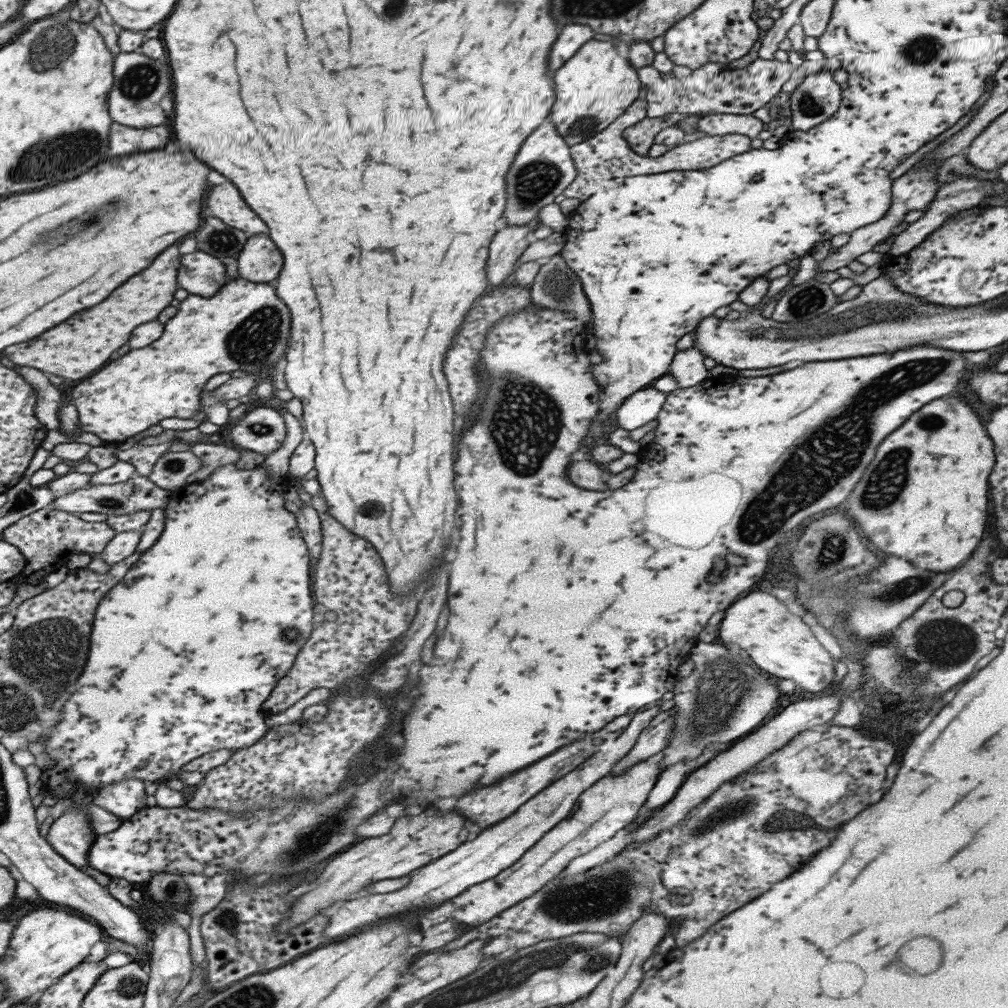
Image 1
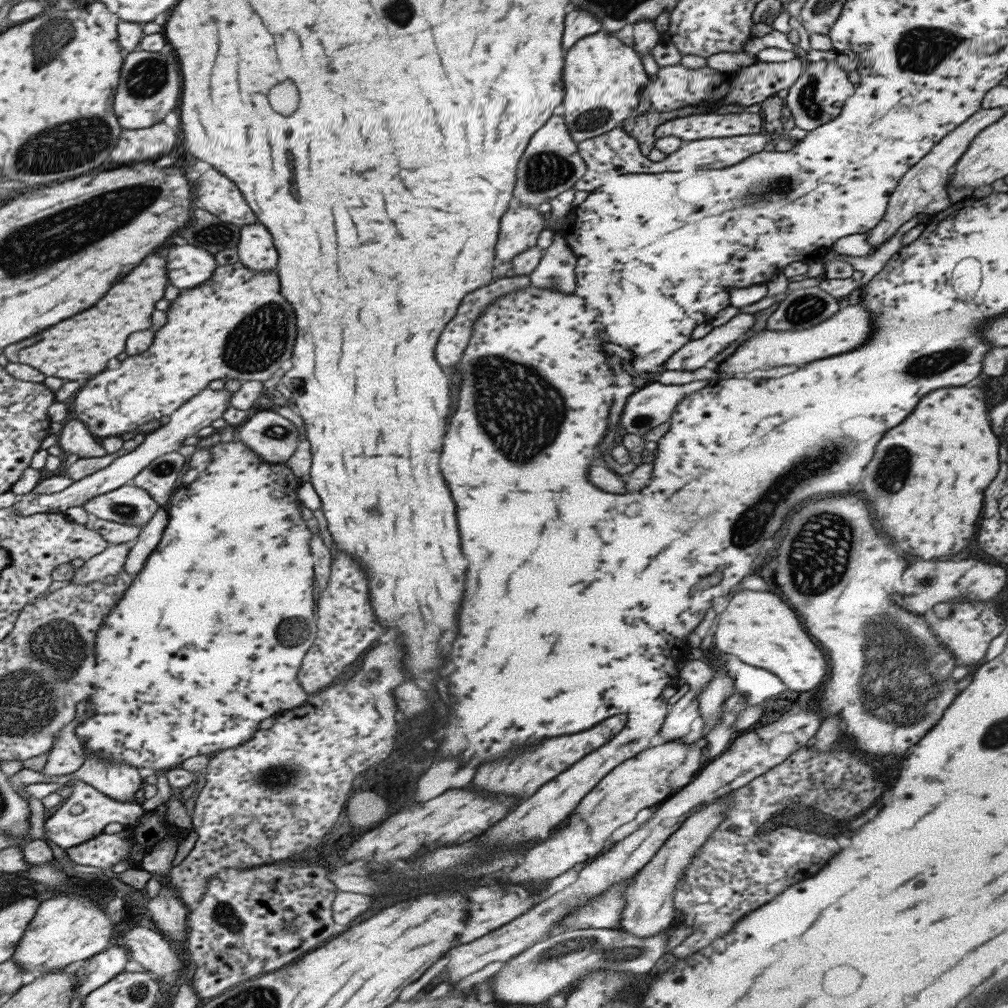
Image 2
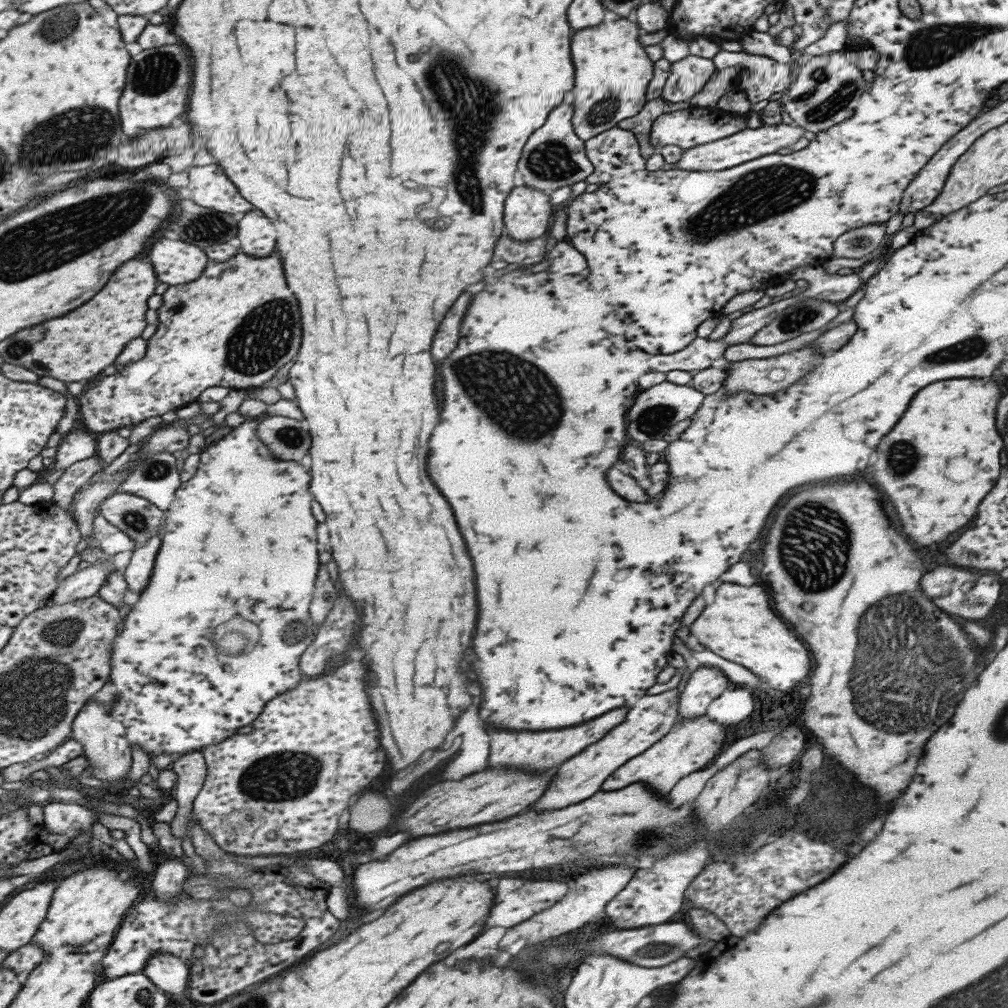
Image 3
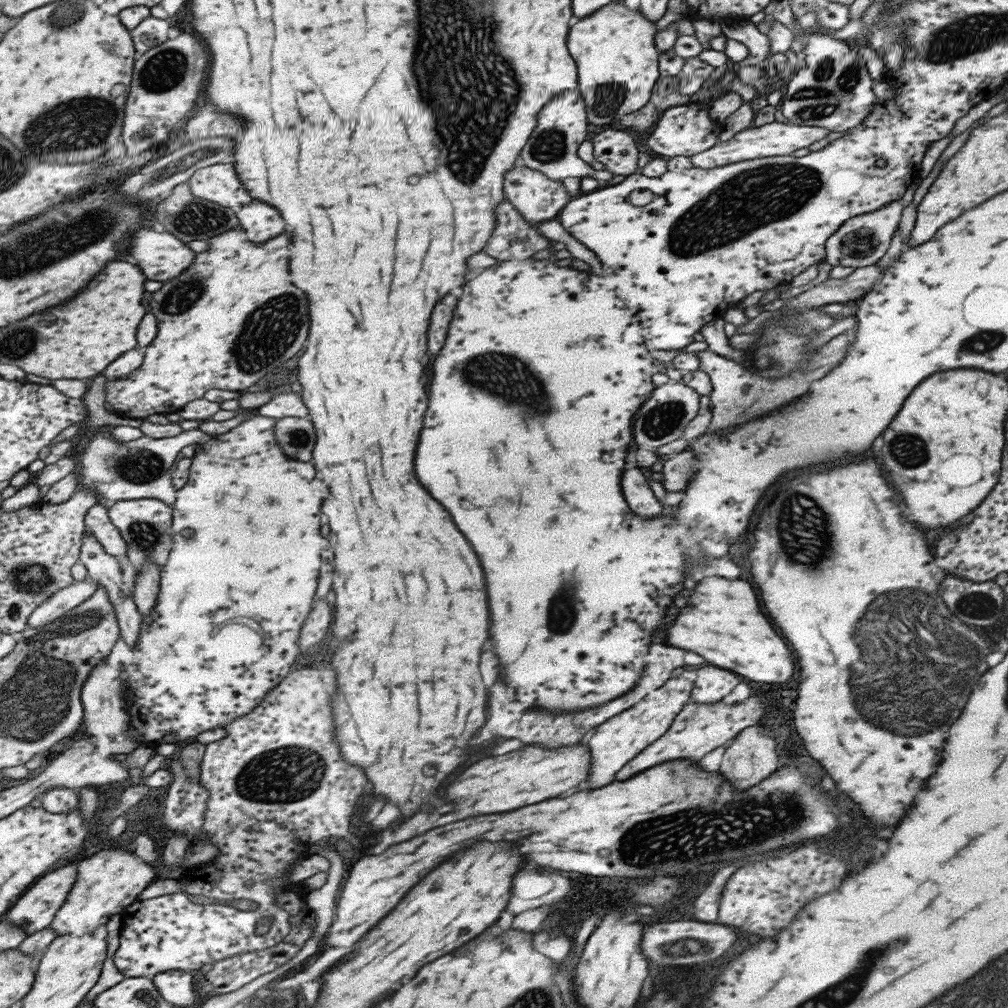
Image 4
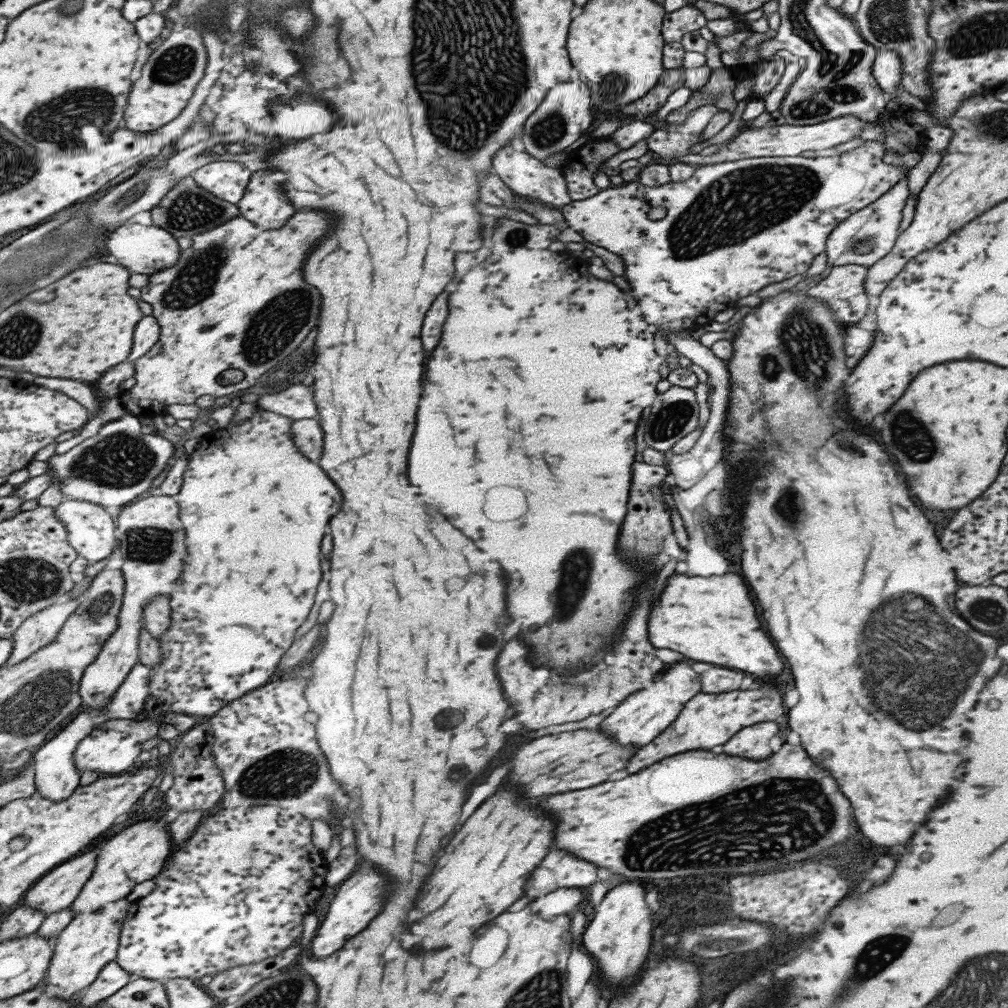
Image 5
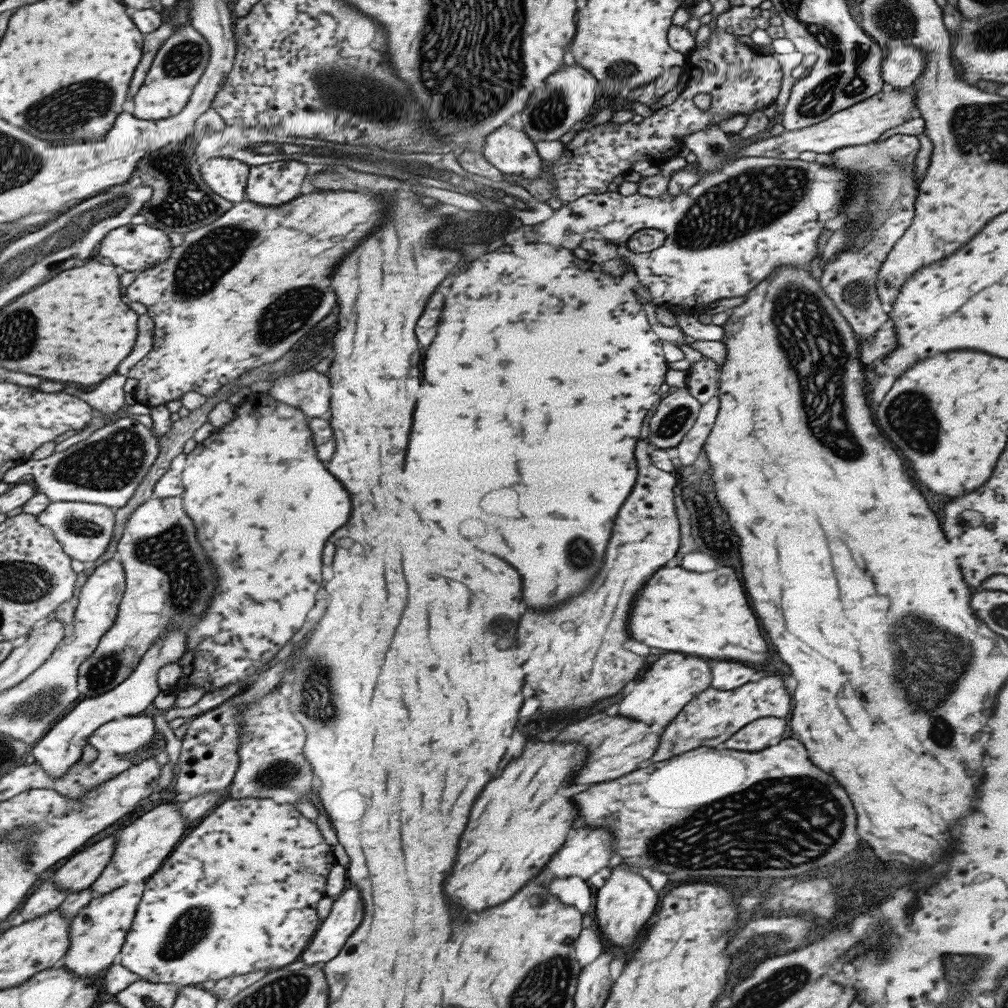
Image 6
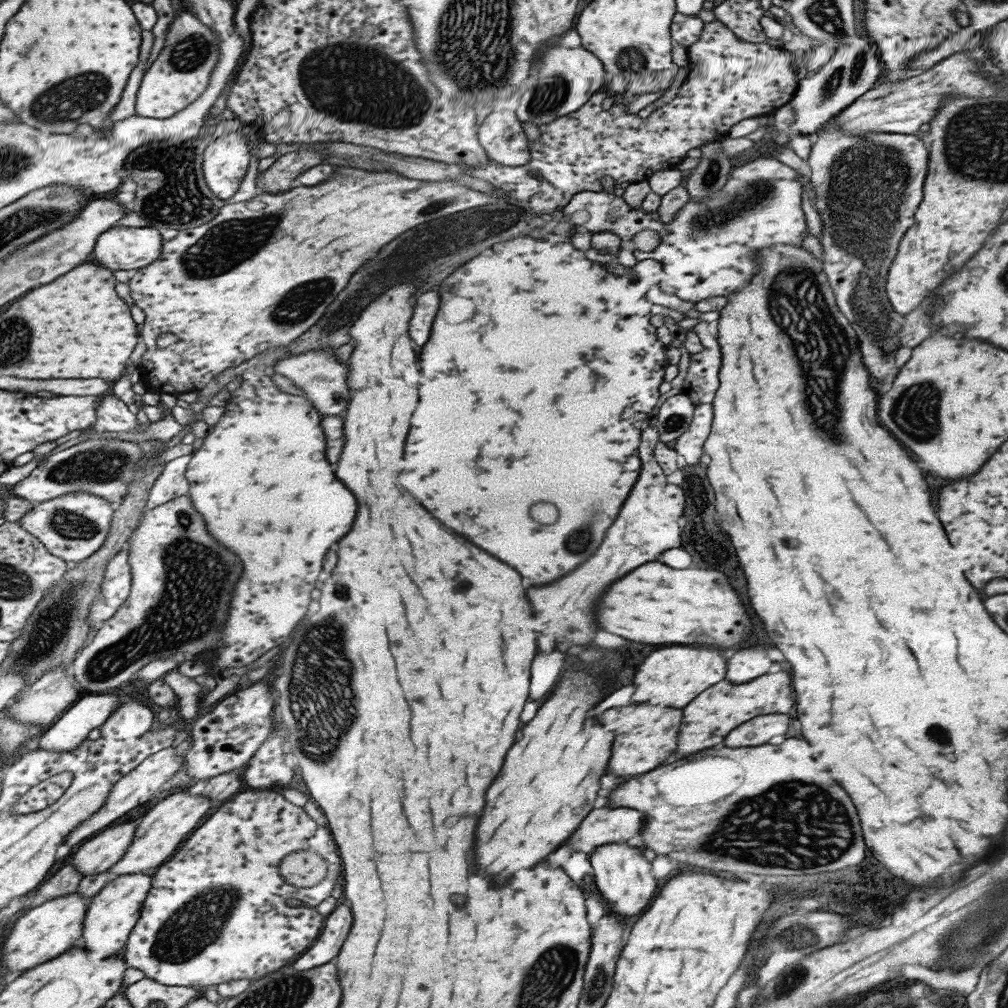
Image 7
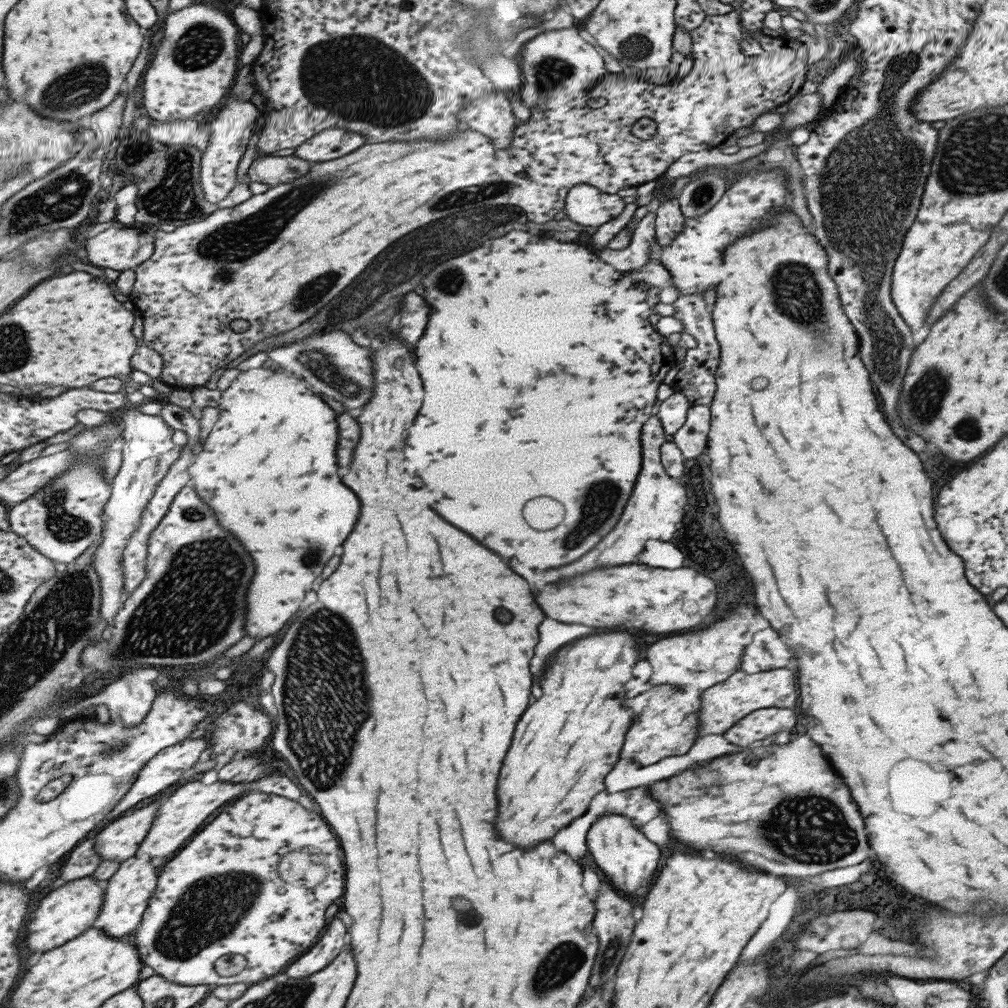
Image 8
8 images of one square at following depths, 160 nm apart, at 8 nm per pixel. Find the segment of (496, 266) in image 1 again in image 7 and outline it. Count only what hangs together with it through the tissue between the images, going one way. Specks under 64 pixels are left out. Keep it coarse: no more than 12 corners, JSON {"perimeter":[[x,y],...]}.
{"perimeter":[[522,86],[496,99],[476,129],[489,161],[521,166],[527,139],[515,112]]}

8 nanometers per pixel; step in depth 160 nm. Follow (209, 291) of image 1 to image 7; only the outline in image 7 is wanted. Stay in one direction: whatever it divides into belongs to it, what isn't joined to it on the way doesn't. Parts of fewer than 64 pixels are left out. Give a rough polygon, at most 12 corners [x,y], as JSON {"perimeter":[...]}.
{"perimeter":[[115,226],[92,251],[109,270],[141,269],[159,256],[157,228]]}

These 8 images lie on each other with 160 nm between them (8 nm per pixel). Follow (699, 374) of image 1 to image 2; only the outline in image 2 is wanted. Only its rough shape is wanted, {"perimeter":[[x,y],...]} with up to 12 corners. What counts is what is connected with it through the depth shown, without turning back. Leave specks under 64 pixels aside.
{"perimeter":[[737,313],[723,326],[690,340],[661,370],[692,371],[741,338],[755,323]]}

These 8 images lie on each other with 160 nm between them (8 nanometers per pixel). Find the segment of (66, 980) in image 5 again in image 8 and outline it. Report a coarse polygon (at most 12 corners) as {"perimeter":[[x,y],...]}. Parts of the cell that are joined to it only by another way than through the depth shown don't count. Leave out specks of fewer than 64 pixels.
{"perimeter":[[133,855],[103,883],[93,924],[111,938],[136,930],[158,877]]}

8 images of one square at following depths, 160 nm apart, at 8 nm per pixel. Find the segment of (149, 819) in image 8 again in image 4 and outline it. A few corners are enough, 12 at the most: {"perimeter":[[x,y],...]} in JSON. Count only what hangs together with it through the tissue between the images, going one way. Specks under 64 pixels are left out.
{"perimeter":[[78,864],[43,875],[5,919],[27,936],[49,928],[78,882]]}

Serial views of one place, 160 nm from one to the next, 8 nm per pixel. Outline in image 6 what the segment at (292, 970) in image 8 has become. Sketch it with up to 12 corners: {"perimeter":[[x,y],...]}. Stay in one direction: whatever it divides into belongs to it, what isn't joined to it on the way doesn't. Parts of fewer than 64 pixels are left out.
{"perimeter":[[354,886],[334,898],[298,956],[321,965],[341,950],[361,922]]}

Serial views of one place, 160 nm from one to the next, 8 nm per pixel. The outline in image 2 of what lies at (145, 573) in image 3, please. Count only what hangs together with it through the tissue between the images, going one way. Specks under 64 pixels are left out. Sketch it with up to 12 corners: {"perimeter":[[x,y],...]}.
{"perimeter":[[161,506],[140,528],[124,562],[137,574],[160,541],[168,514]]}

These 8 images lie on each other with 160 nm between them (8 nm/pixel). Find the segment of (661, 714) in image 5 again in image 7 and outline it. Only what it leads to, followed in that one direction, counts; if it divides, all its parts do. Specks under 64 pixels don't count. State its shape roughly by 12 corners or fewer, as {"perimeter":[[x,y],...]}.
{"perimeter":[[663,646],[637,668],[631,702],[682,709],[723,680],[719,650]]}

